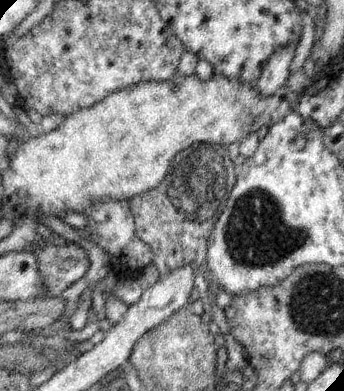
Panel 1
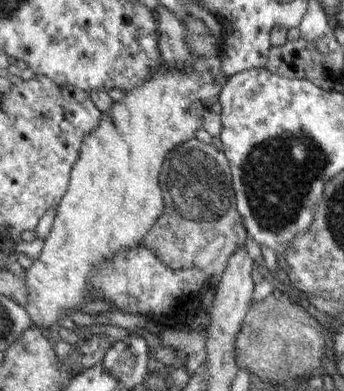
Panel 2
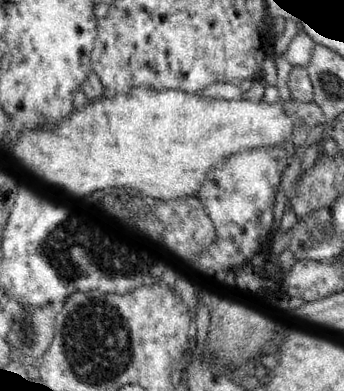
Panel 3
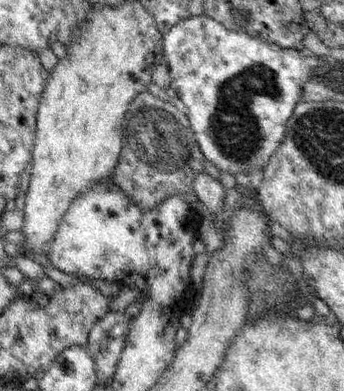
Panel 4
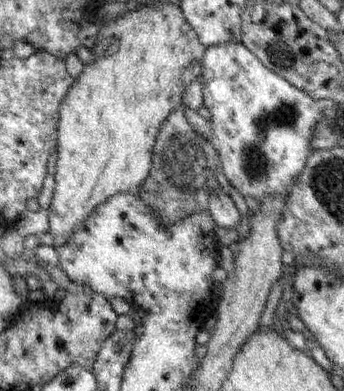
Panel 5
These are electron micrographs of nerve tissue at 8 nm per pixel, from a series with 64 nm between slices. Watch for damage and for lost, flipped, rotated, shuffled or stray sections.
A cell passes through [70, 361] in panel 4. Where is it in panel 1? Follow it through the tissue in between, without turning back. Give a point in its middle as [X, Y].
[11, 276]

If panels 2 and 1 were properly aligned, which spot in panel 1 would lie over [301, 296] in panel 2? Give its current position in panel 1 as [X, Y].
[219, 331]

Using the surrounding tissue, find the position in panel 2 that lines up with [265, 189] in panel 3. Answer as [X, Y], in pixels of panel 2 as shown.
[112, 299]

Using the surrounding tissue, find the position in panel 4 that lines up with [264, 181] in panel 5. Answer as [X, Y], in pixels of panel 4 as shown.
[245, 147]

